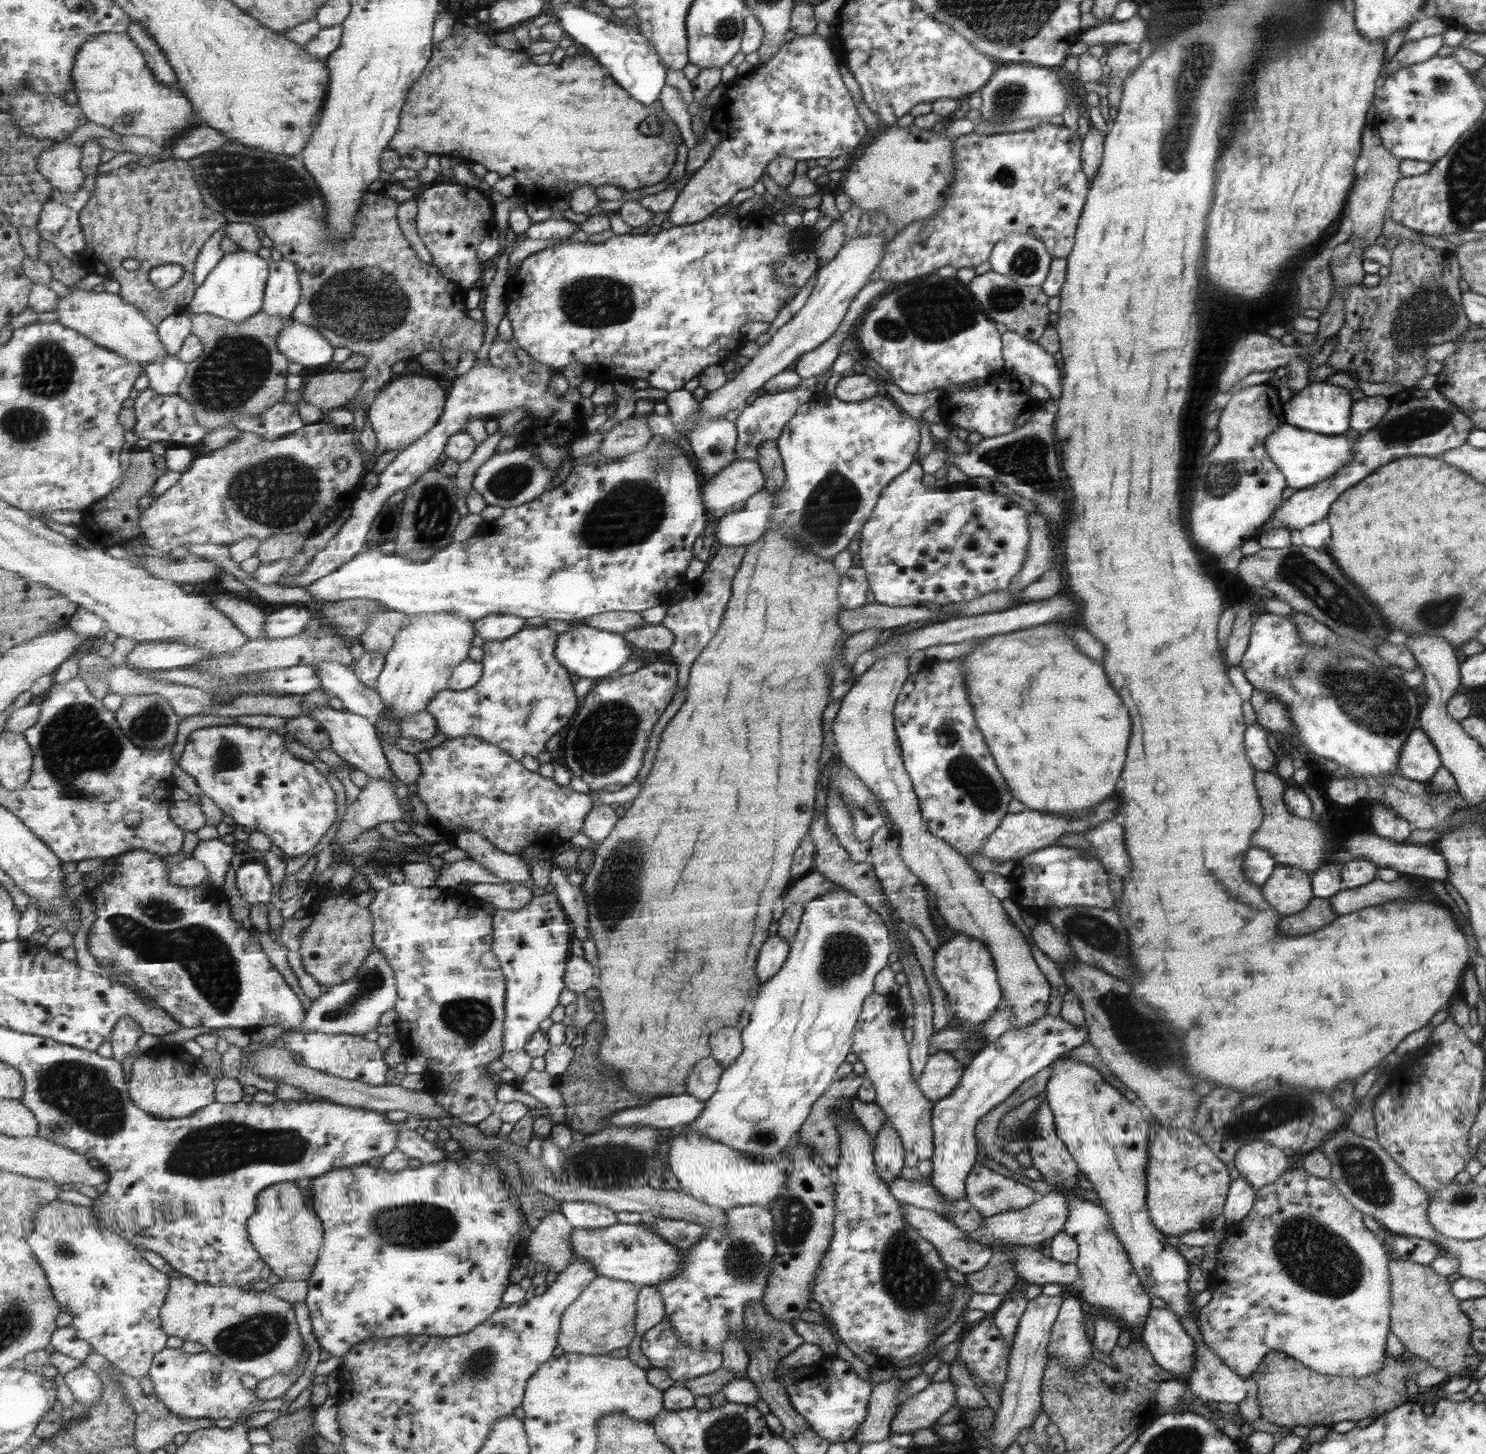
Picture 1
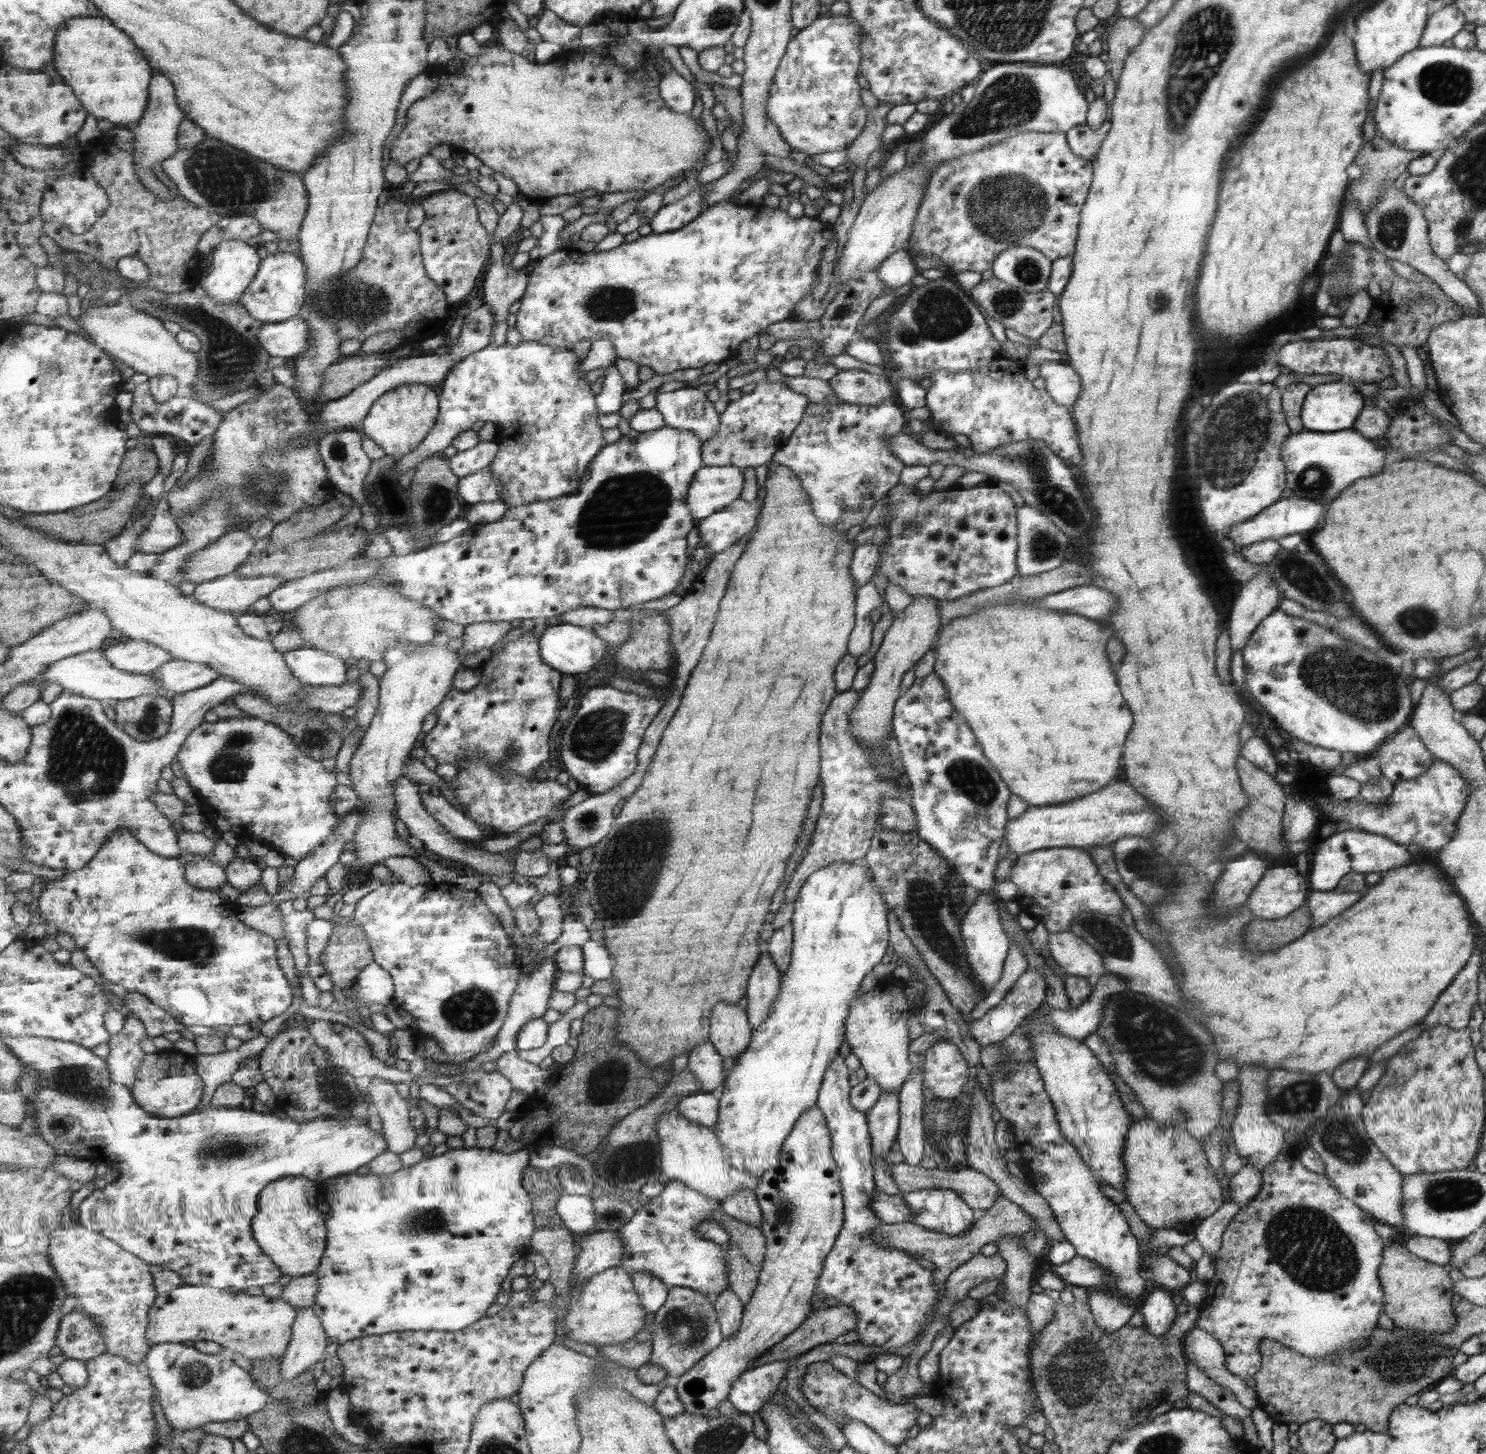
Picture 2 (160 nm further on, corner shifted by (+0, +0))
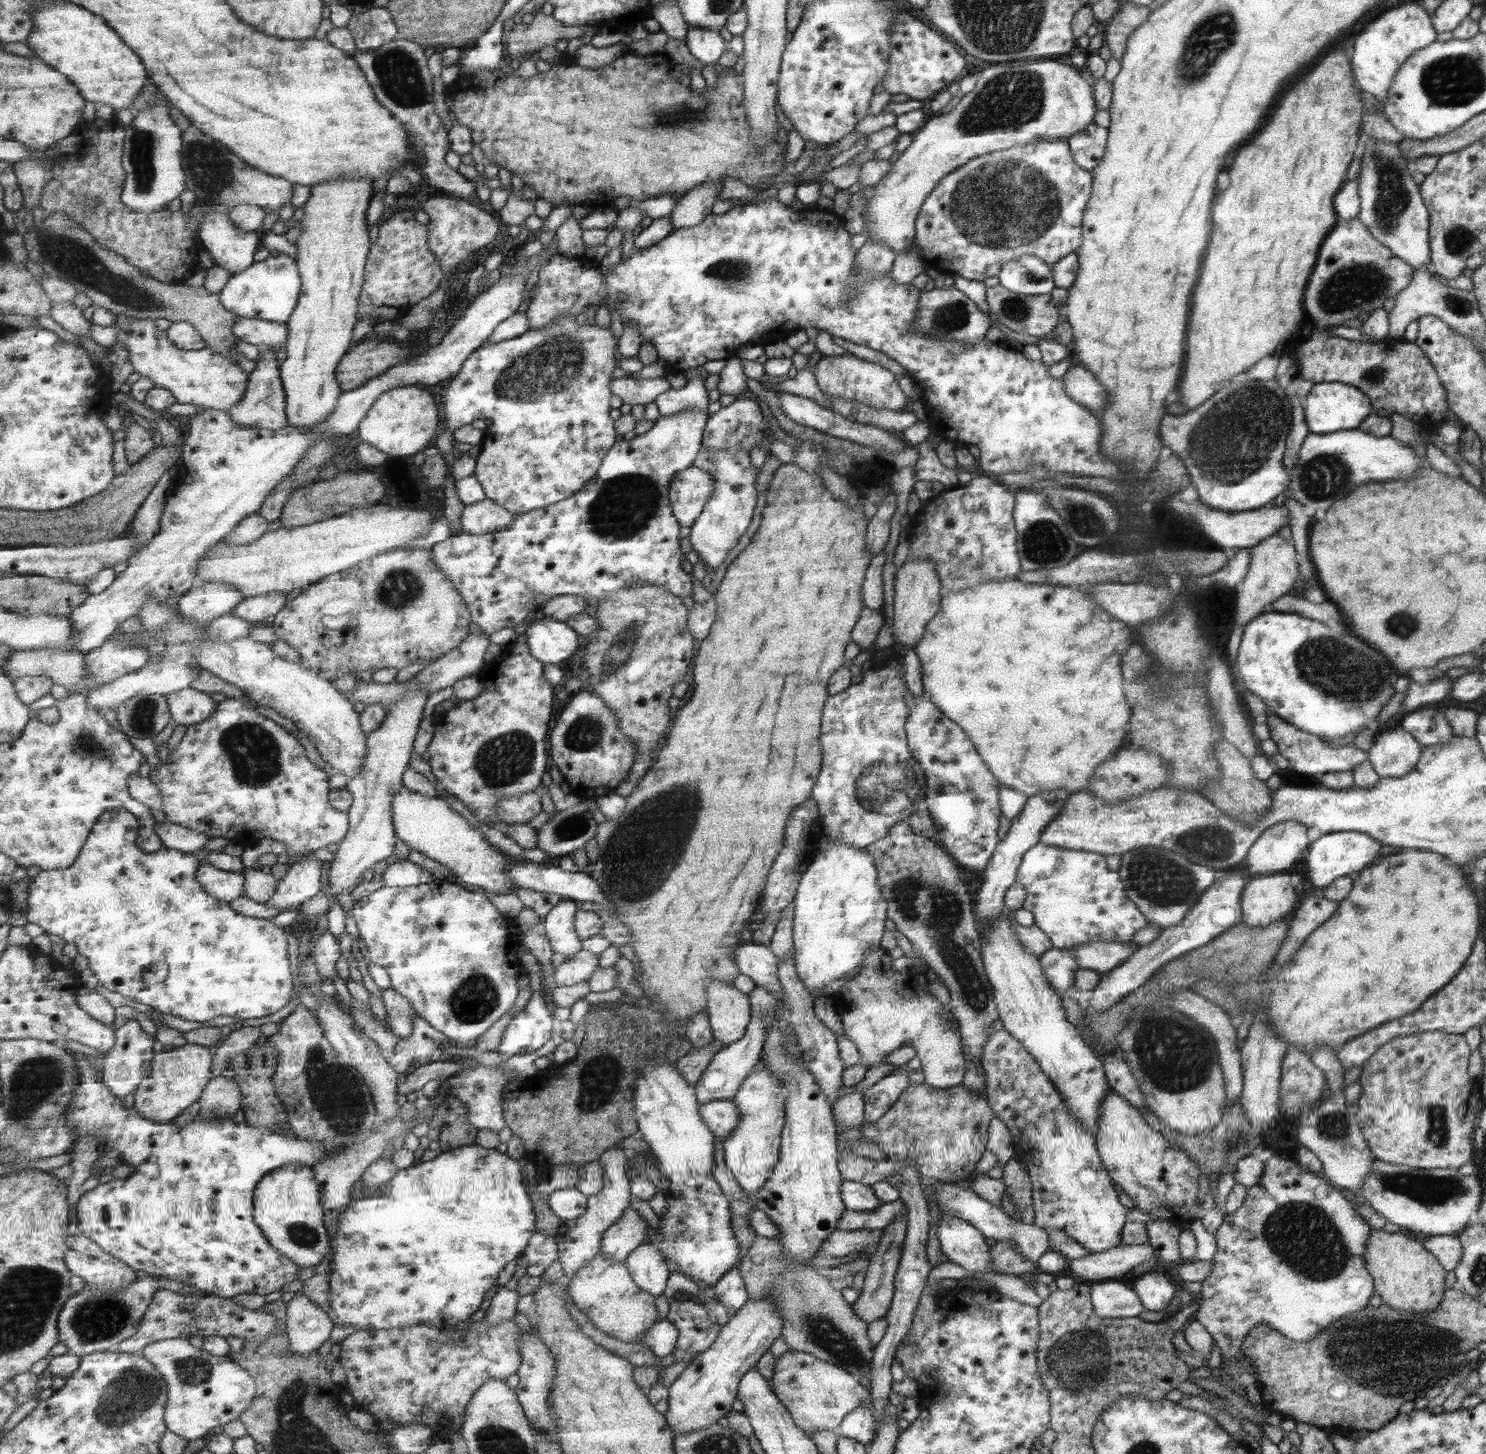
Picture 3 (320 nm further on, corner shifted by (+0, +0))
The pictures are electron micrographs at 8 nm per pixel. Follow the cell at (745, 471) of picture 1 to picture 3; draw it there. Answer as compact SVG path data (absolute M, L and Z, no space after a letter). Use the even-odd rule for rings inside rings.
M698 466L678 471L670 480L671 511L679 526L690 527L709 500L714 480Z

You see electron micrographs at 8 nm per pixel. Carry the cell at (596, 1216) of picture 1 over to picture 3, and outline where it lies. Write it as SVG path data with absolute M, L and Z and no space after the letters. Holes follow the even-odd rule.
M575 1187L556 1190L548 1197L551 1210L563 1221L575 1220L587 1212L589 1197Z

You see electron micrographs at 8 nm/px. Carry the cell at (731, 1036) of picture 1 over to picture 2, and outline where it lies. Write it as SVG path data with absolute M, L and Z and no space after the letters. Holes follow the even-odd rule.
M721 1001L711 1010L707 1040L723 1057L739 1056L746 1050L753 1027L746 1018L746 1010L737 1003Z

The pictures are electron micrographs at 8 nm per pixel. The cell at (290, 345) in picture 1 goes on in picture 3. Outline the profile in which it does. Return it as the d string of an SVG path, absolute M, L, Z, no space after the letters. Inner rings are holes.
M237 317L233 325L233 334L260 349L278 350L285 346L288 337L288 323L280 323L260 318Z

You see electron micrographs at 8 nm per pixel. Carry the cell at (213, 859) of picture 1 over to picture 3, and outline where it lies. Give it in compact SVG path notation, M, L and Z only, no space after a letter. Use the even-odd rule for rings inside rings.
M171 821L155 823L154 829L163 839L163 845L166 848L179 850L187 854L196 854L209 842L209 836Z

